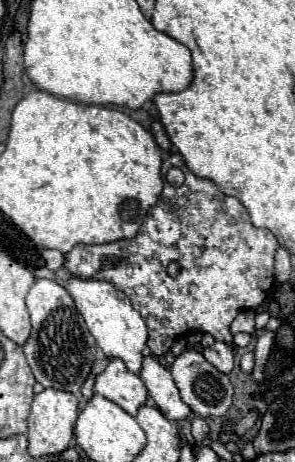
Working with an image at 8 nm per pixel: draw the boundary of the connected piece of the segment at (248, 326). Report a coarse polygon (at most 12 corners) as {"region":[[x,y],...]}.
{"region":[[240,312],[230,332],[254,332],[254,312]]}

